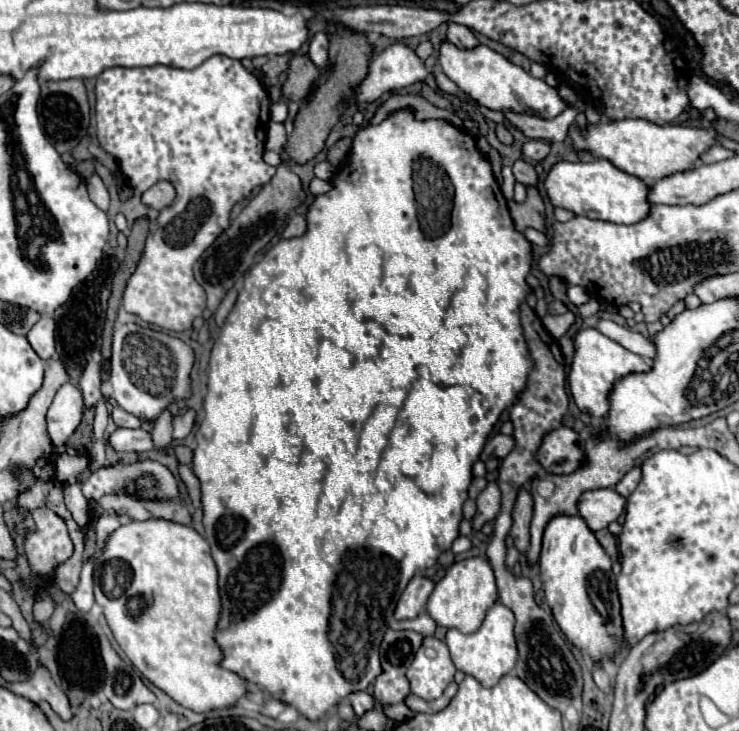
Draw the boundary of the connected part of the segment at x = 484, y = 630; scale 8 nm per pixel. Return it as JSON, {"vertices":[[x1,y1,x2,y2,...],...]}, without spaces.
{"vertices":[[497,602,487,610,483,624,477,632,463,634,455,628,447,630,447,646,449,646,455,668,477,678,487,688,495,686,499,682,499,678,505,676,507,672,511,672,517,662,517,644,515,644,513,628,515,628,513,612,507,610,507,606,503,606,501,602]]}

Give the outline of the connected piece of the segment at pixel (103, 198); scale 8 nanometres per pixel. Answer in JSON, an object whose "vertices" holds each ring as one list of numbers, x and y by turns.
{"vertices":[[93,172,93,176,87,180,87,192,89,192,89,198,101,208,101,210,107,210,109,208,109,192,103,184,103,180,99,178,97,172]]}

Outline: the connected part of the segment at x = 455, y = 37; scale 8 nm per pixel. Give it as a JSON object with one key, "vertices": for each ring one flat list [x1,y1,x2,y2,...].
{"vertices":[[449,22,447,40,453,42,455,46,459,46,459,48,475,48,479,44,477,38,475,38,475,34,467,26,455,24,455,22]]}

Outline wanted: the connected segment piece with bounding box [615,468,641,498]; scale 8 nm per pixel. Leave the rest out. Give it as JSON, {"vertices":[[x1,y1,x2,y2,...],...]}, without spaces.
{"vertices":[[633,468,633,470,629,470,629,472,627,472,619,482,617,482,615,492,619,492,621,496,627,498,627,496,637,488,639,480,641,480,641,470,639,470,639,468]]}

